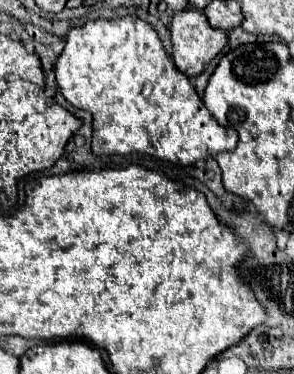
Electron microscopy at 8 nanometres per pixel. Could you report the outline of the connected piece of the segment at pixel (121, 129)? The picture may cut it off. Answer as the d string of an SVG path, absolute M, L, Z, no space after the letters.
M124 16L120 22L100 18L86 22L82 28L72 28L66 36L64 52L56 62L56 82L62 90L62 96L74 108L92 114L92 152L96 156L140 152L168 160L172 164L190 166L198 160L214 158L216 154L234 148L238 142L238 134L220 126L204 108L194 86L186 76L180 74L180 70L176 70L150 24L136 16Z

